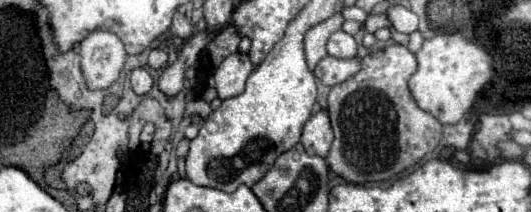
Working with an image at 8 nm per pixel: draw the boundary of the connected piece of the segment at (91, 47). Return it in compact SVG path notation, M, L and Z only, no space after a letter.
M95 30L79 44L79 56L89 90L105 90L121 76L127 52L115 34Z

